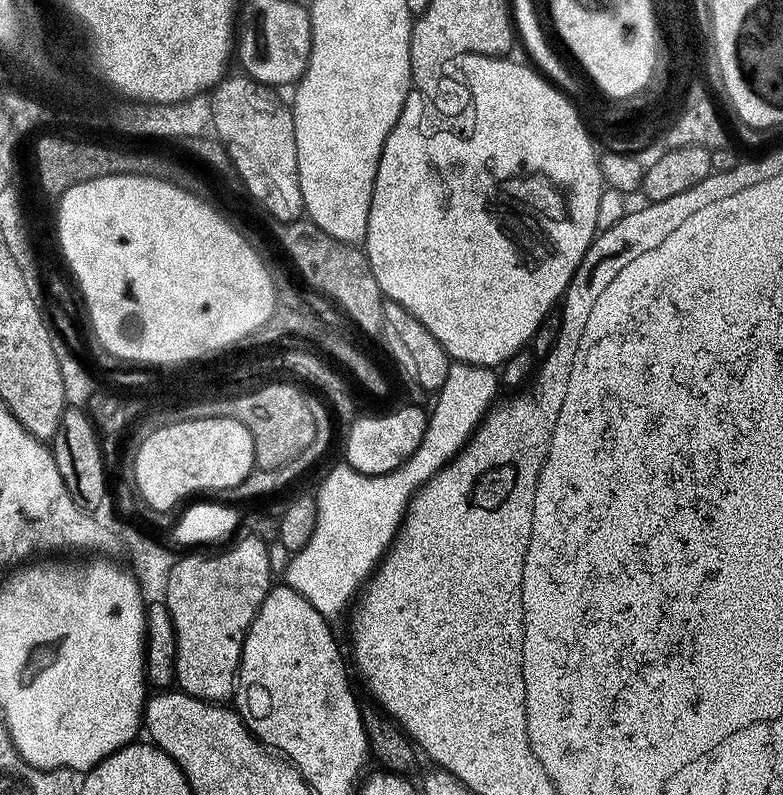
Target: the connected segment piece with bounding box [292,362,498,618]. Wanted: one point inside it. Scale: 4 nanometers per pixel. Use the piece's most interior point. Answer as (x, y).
(371, 509)

